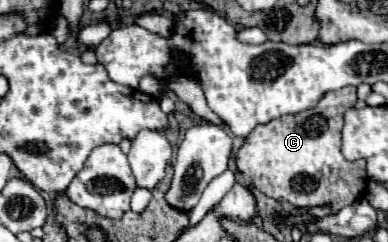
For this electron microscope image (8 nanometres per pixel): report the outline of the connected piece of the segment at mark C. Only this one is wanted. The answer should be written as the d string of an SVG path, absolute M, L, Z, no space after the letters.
M346 86L342 90L334 90L330 94L324 94L314 106L314 110L304 110L298 114L282 116L276 118L274 122L256 126L250 134L248 140L236 150L236 168L240 174L248 176L260 192L266 196L278 200L278 202L288 202L296 208L314 208L314 206L324 206L330 204L332 210L340 210L344 206L350 206L366 188L368 174L366 174L366 162L356 160L348 162L342 152L340 152L340 130L342 130L342 116L348 108L352 108L356 102L356 88Z

